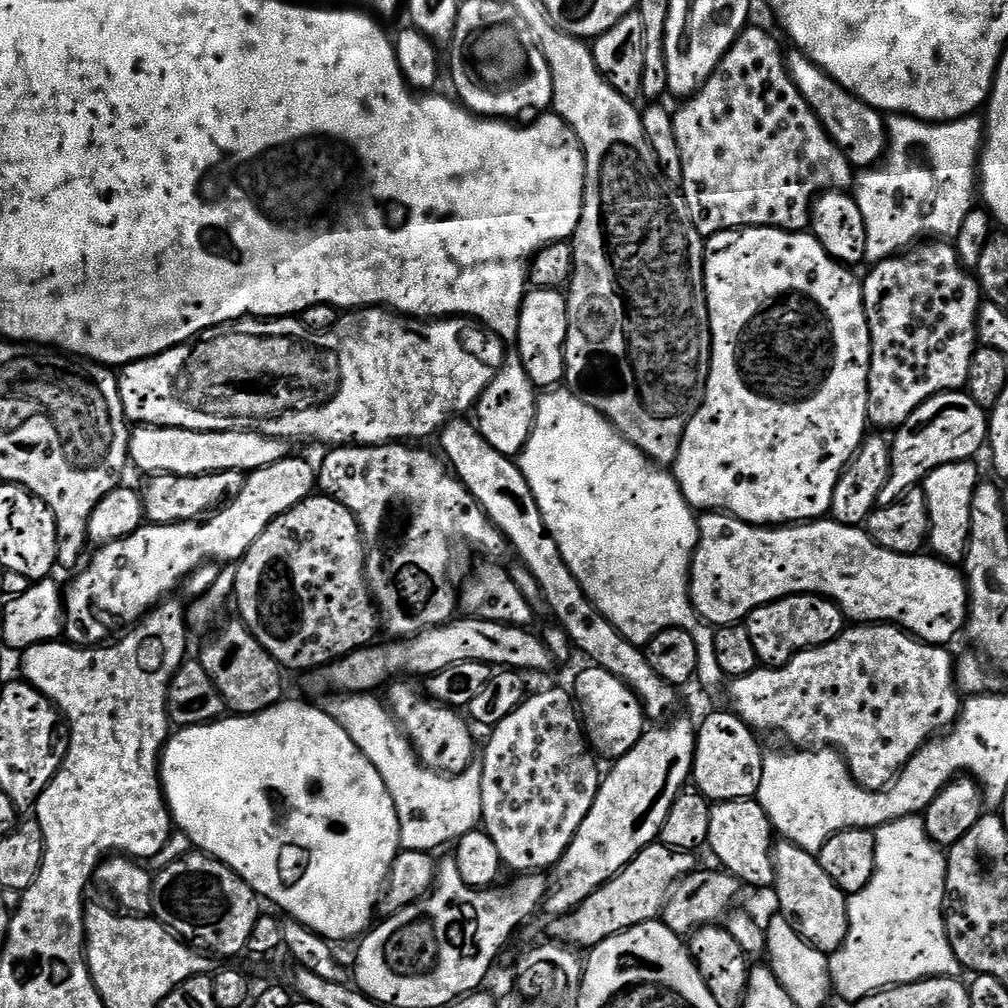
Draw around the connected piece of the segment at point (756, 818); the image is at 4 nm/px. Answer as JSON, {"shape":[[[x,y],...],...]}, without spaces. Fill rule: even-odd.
{"shape":[[[721,800],[712,804],[707,847],[720,859],[719,867],[736,877],[741,885],[768,889],[775,885],[773,843],[774,829],[759,800]]]}

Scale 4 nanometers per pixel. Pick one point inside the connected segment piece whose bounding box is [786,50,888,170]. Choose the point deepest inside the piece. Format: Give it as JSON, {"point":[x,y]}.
{"point":[857,129]}

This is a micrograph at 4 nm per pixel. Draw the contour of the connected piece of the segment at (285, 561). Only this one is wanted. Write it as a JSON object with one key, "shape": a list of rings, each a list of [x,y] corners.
{"shape":[[[313,494],[274,518],[239,560],[234,593],[239,619],[281,668],[323,668],[354,650],[369,647],[377,639],[376,628],[378,632],[382,621],[364,576],[364,553],[364,540],[354,514],[333,496]]]}

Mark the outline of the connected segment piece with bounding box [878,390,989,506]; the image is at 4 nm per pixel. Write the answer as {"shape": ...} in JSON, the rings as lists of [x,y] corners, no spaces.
{"shape":[[[967,391],[939,392],[931,396],[891,437],[892,465],[890,478],[886,478],[886,486],[882,486],[882,494],[878,494],[879,506],[890,506],[906,490],[917,487],[938,466],[946,466],[950,462],[972,460],[980,451],[985,451],[988,443],[989,413]]]}

